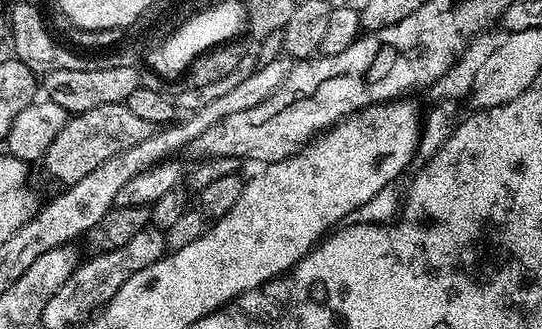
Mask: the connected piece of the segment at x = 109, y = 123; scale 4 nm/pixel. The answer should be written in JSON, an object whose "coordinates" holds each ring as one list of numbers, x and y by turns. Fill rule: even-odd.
{"coordinates":[[108,103,104,107,92,107,92,111,75,113,67,120,60,135,56,135,56,139,52,139,40,165,41,168,46,168,46,173,52,180,59,181,59,186,75,185,77,181,84,179,84,175,88,175,88,171,96,171,96,167,100,163,104,163,104,159,112,159,112,155,120,155,120,151,128,151,128,147,136,147,136,143,141,143,144,139,151,137,155,130,154,123,140,119,133,111,129,110,126,104]]}

